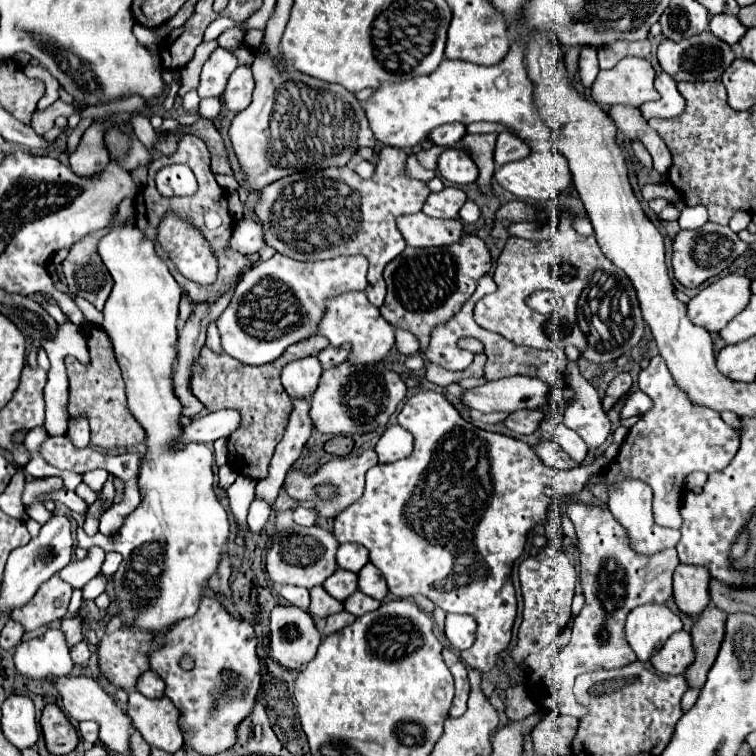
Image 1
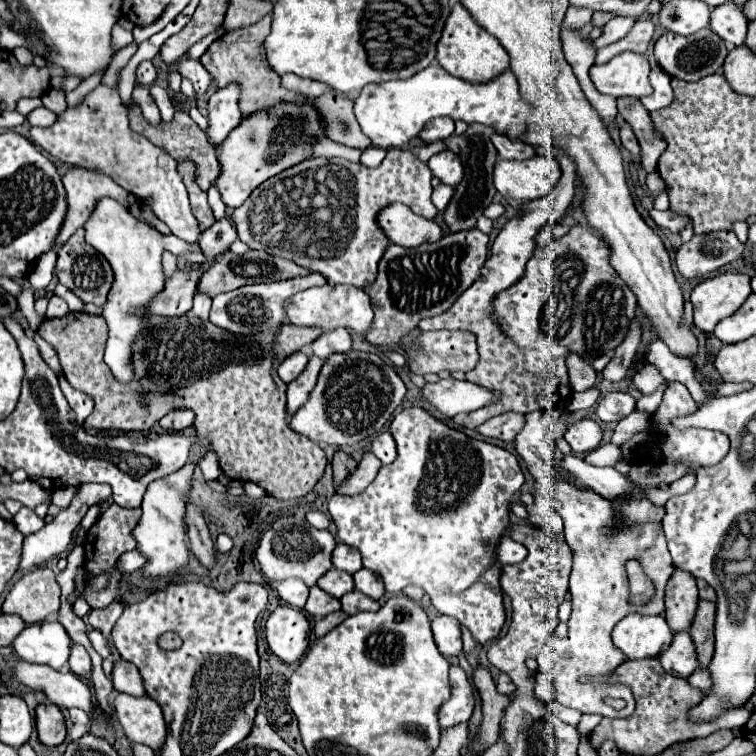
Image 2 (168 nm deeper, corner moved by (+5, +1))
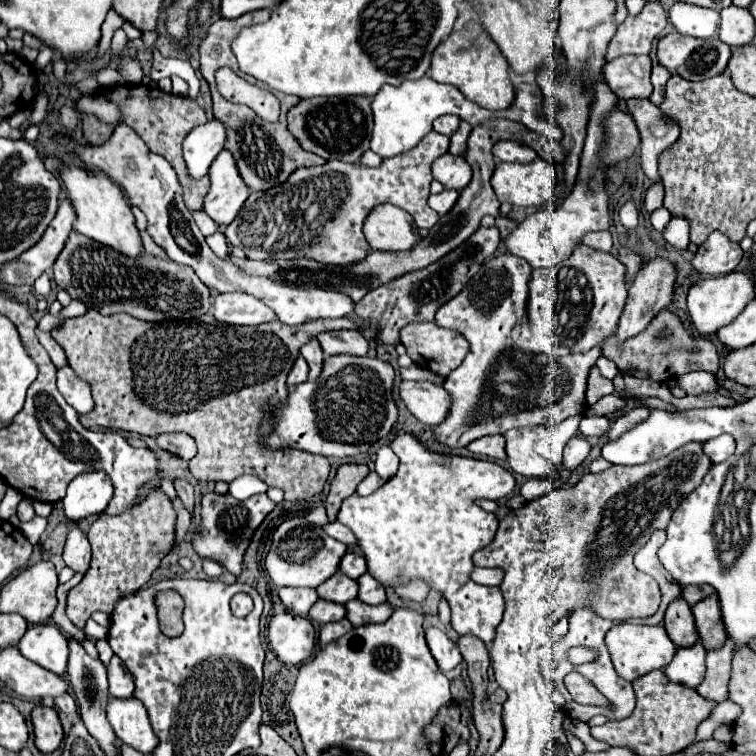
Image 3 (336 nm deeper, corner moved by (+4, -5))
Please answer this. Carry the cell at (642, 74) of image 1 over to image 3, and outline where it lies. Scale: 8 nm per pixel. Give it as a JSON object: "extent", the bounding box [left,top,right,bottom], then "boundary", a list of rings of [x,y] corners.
{"extent":[603,56,653,98],"boundary":[[[621,56],[603,66],[605,82],[611,92],[621,98],[649,98],[653,92],[649,56]]]}

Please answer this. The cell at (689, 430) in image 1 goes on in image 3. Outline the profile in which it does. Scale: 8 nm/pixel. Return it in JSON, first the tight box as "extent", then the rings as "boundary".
{"extent":[703,434,735,464],"boundary":[[[721,434],[713,440],[703,442],[703,448],[705,448],[705,454],[711,458],[711,462],[719,464],[719,462],[725,462],[735,452],[735,440],[729,434]]]}

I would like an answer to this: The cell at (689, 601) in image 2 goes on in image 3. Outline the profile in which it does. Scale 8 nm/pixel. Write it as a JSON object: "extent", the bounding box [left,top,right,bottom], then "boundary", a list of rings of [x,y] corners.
{"extent":[665,598,699,648],"boundary":[[[683,598],[669,604],[665,612],[665,630],[677,648],[689,648],[699,642],[699,632],[691,614],[691,606]]]}

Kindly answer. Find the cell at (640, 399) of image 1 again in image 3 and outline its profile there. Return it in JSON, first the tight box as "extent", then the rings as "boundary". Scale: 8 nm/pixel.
{"extent":[579,416,611,438],"boundary":[[[583,416],[579,422],[579,434],[589,438],[589,436],[601,436],[609,430],[611,426],[611,418],[605,416]]]}

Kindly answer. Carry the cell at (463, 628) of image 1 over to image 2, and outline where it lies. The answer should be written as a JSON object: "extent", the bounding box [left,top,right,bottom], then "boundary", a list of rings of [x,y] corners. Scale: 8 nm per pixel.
{"extent":[432,616,462,656],"boundary":[[[438,616],[432,620],[434,642],[444,656],[458,656],[462,652],[462,628],[452,616]]]}

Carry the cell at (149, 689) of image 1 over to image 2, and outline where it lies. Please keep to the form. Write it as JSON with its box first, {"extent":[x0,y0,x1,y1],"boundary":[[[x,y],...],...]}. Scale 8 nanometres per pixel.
{"extent":[112,660,146,696],"boundary":[[[120,660],[120,662],[114,664],[112,684],[118,692],[126,692],[130,696],[144,696],[146,694],[140,672],[136,670],[136,666],[132,666],[126,660]]]}

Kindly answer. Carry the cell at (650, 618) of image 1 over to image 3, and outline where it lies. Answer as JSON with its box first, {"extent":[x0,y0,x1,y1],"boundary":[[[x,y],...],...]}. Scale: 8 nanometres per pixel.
{"extent":[605,624,675,682],"boundary":[[[617,624],[613,626],[607,636],[605,636],[611,660],[615,664],[615,670],[621,678],[625,678],[627,682],[633,682],[641,676],[645,676],[647,672],[653,670],[663,670],[675,656],[675,644],[671,642],[671,638],[667,636],[663,626],[637,626],[637,624]]]}

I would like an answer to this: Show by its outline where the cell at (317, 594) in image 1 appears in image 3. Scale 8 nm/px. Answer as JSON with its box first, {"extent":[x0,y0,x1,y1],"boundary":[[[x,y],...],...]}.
{"extent":[309,600,345,622],"boundary":[[[317,600],[313,604],[313,608],[309,610],[309,618],[315,622],[337,622],[341,618],[345,618],[345,606],[335,604],[335,602],[327,602],[327,600]]]}

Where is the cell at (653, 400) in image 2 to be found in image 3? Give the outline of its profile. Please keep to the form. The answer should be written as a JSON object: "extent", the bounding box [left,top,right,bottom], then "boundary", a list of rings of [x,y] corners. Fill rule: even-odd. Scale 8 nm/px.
{"extent":[669,372,715,394],"boundary":[[[693,372],[679,376],[677,380],[669,380],[669,386],[681,386],[687,394],[703,394],[703,392],[715,392],[715,376],[707,372]],[[685,380],[685,382],[683,382]]]}

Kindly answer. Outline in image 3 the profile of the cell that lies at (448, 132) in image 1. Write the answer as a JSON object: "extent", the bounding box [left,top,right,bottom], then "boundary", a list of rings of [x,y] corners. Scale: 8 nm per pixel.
{"extent":[433,114,459,136],"boundary":[[[445,114],[445,116],[439,116],[435,122],[433,122],[433,130],[437,130],[439,134],[445,134],[445,136],[451,136],[459,126],[459,116],[453,116],[453,114]]]}

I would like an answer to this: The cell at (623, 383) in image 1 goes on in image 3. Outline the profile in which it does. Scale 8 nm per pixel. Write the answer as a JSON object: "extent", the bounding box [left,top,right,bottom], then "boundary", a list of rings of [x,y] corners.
{"extent":[615,256,677,342],"boundary":[[[663,256],[653,258],[651,262],[647,262],[637,278],[633,280],[633,284],[629,286],[629,296],[627,296],[627,304],[625,304],[625,312],[619,320],[619,328],[615,334],[615,342],[625,342],[631,336],[637,336],[641,330],[647,328],[647,324],[651,322],[651,318],[661,310],[667,308],[673,300],[673,288],[675,288],[675,278],[677,278],[677,270],[675,264]]]}

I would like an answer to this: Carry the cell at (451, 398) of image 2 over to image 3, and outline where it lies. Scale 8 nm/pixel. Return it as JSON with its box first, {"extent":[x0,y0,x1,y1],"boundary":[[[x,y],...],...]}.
{"extent":[399,380,451,426],"boundary":[[[403,380],[399,384],[399,396],[411,416],[427,426],[441,424],[451,404],[451,396],[443,386],[423,380]]]}

